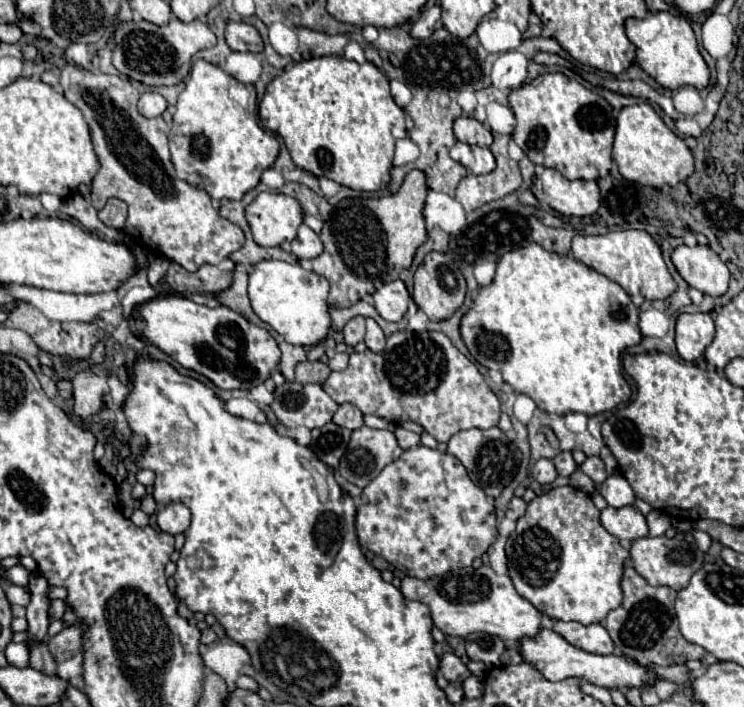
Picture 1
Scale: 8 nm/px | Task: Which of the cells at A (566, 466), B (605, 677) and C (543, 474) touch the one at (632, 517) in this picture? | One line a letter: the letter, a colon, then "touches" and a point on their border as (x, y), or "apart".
A: apart
B: apart
C: apart

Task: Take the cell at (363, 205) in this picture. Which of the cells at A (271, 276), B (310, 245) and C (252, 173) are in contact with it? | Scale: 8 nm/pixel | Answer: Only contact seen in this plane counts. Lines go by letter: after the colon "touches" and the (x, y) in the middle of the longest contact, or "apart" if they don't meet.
A: touches (327, 280)
B: touches (322, 248)
C: apart

